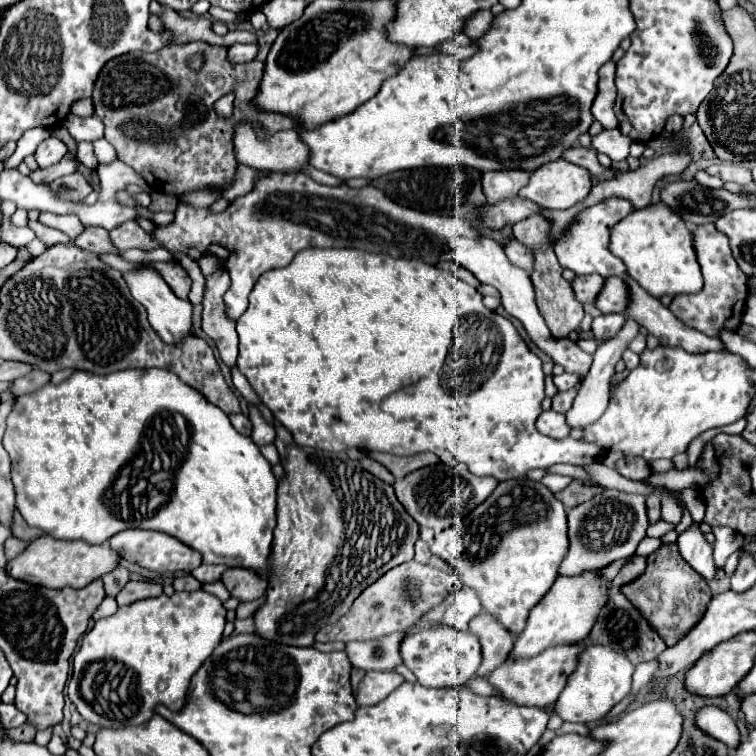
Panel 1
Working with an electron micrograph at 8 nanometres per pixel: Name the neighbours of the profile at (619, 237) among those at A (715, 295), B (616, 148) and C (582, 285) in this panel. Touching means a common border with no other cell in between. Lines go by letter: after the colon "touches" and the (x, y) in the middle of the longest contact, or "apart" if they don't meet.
A: touches (698, 265)
B: apart
C: apart

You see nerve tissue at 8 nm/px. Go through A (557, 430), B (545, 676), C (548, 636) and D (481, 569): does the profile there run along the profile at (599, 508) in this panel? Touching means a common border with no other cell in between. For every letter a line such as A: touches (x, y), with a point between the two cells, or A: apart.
A: apart
B: apart
C: touches (580, 573)
D: touches (568, 541)

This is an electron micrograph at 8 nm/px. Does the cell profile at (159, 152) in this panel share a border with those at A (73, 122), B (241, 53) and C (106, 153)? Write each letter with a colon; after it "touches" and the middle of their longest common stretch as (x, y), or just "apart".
A: touches (102, 123)
B: touches (237, 62)
C: touches (112, 145)

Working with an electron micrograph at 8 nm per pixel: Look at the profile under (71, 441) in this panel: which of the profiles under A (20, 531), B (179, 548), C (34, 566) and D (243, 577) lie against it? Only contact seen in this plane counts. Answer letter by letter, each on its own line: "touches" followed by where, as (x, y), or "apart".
A: touches (27, 523)
B: touches (164, 533)
C: touches (74, 539)
D: touches (249, 569)

